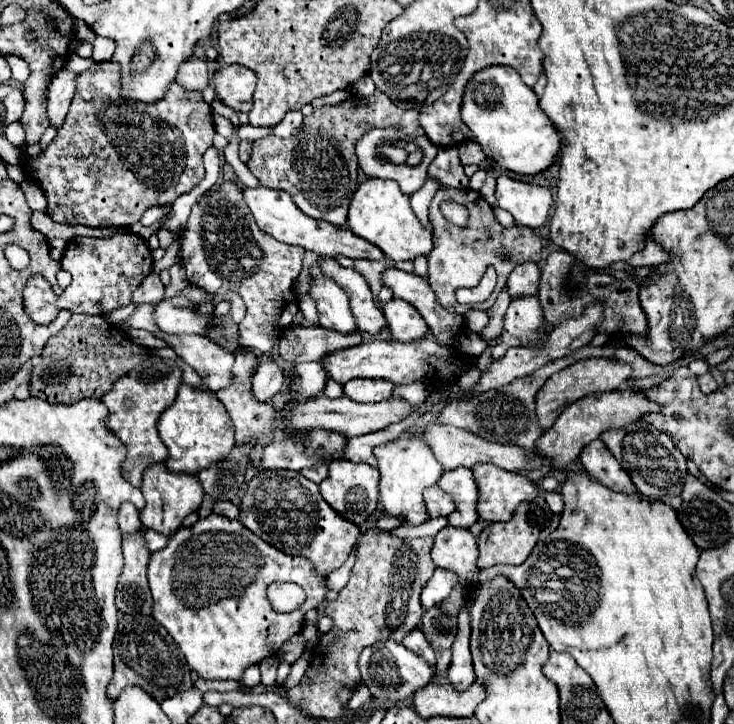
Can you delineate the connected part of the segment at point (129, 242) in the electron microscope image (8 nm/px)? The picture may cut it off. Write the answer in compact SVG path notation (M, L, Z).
M115 233L111 237L75 237L67 241L61 267L73 275L73 281L57 299L59 309L69 309L71 313L105 315L131 303L131 293L151 273L153 257L147 241L135 233Z

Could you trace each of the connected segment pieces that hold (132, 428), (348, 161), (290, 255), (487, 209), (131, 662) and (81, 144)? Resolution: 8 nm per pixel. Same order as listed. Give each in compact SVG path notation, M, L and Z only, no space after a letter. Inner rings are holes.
M149 357L135 369L131 369L125 377L121 377L113 389L101 399L109 409L109 423L107 427L123 441L127 447L127 459L123 463L123 477L133 485L141 487L141 475L149 465L163 463L168 457L169 451L165 443L159 437L157 421L159 415L173 405L179 385L183 383L183 371L173 359L163 357Z
M375 91L369 97L349 95L339 105L315 109L315 115L303 119L303 129L289 139L267 135L255 141L247 167L261 181L261 185L287 191L295 205L309 217L343 227L347 221L349 201L359 185L359 161L355 155L355 143L367 131L377 127L403 131L407 137L423 135L417 117L419 113L415 109L399 109L381 91Z
M235 183L215 185L193 205L187 229L179 237L179 243L181 261L191 285L197 285L211 295L235 291L243 297L247 315L239 323L237 343L245 349L269 353L299 311L293 285L301 273L305 249L281 243L263 233Z
M441 187L431 205L429 205L429 219L431 219L431 233L433 233L433 249L427 255L429 263L429 275L427 281L437 295L437 301L449 309L451 313L467 313L471 307L479 307L487 311L491 305L461 305L455 299L455 289L459 287L475 287L485 273L487 265L493 265L497 269L497 281L499 287L505 285L507 277L515 268L515 265L525 261L541 261L541 241L537 237L537 251L535 251L535 233L529 227L511 227L505 229L493 215L493 207L487 205L487 201L473 189L453 189L453 187ZM443 199L455 199L463 203L469 209L469 225L467 227L455 227L451 225L441 213L439 203ZM519 239L521 239L521 253L519 253Z
M123 615L123 619L119 621L119 631L115 635L113 653L115 653L115 675L107 687L107 695L111 701L115 701L117 695L129 685L141 687L159 703L193 687L191 669L187 665L185 655L181 653L173 637L153 617Z
M105 61L95 63L77 77L77 89L69 115L51 145L39 159L27 163L27 173L47 195L47 213L57 223L89 227L129 227L155 205L173 203L179 195L191 191L203 177L201 155L213 145L215 125L211 107L199 91L185 91L177 83L157 103L125 101L119 95L119 65Z

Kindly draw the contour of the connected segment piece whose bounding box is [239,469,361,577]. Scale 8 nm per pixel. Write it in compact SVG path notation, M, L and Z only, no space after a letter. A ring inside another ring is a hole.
M277 469L257 473L249 481L239 507L239 521L249 531L287 555L309 559L319 577L327 577L331 571L339 569L361 535L359 527L341 517L341 513L331 511L331 505L321 497L319 487L297 471Z

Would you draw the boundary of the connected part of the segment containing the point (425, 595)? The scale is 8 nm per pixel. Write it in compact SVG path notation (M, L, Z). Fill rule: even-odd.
M435 569L435 575L427 581L427 585L423 587L423 593L421 593L423 609L429 609L429 607L445 601L449 591L455 587L455 583L457 583L457 577L453 573Z

